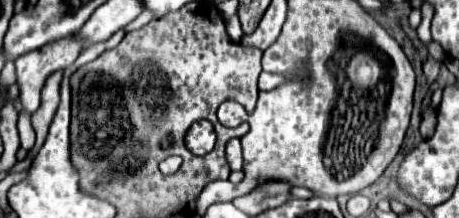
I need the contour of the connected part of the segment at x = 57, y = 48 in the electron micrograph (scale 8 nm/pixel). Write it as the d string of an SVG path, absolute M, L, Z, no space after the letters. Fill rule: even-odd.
M68 38L42 46L42 50L32 50L18 58L16 64L16 84L20 88L22 110L34 114L40 108L42 88L48 76L56 70L66 70L78 58L78 46Z

